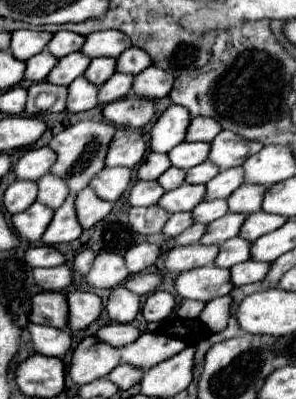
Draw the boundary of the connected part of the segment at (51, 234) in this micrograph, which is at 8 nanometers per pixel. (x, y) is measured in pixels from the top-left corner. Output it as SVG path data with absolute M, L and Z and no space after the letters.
M70 194L66 198L66 202L54 212L54 218L52 218L52 222L48 224L48 228L46 228L44 236L42 236L42 242L46 246L72 242L72 240L80 238L82 226L78 224L78 218L76 218L74 198L76 198L76 194Z

